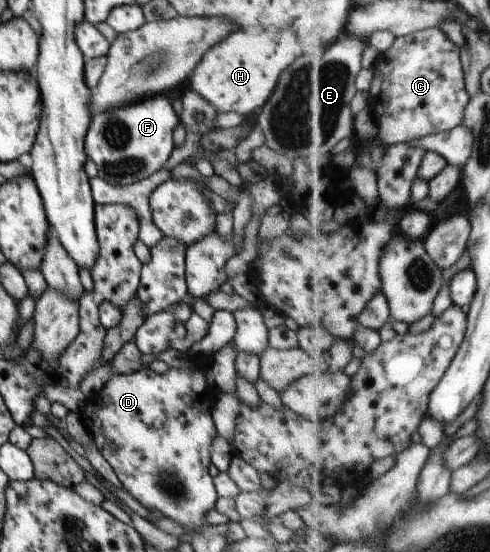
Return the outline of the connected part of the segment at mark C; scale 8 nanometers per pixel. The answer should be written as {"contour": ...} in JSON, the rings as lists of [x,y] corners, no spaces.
{"contour":[[[441,27],[425,29],[407,36],[398,37],[394,47],[380,55],[374,65],[374,81],[371,93],[378,101],[377,117],[382,119],[382,139],[388,145],[404,144],[428,135],[444,133],[465,123],[466,107],[472,95],[466,89],[465,65],[462,65],[463,48]]]}

